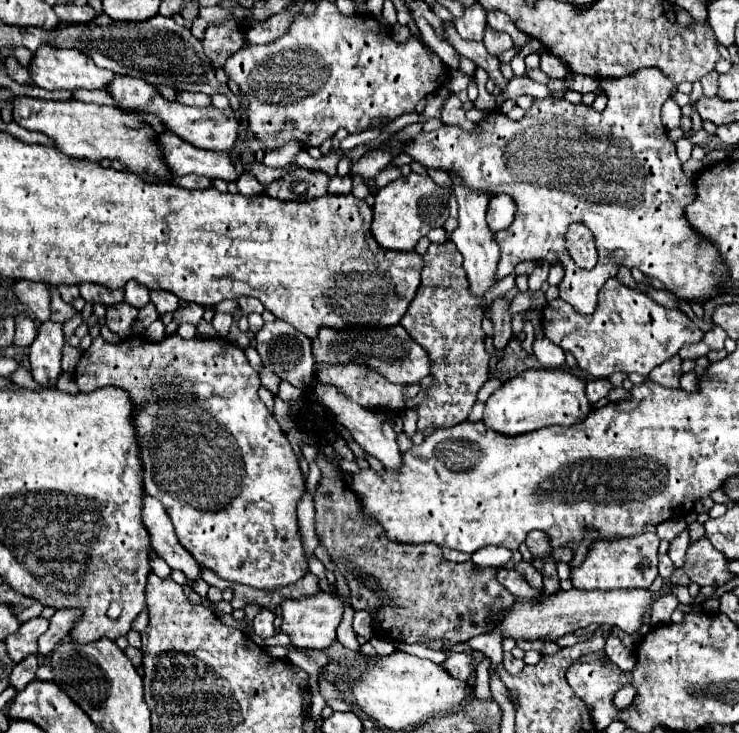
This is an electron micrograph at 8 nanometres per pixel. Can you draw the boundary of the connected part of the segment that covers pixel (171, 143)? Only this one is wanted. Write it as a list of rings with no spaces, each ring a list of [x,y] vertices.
[[[172,131],[160,135],[160,147],[168,167],[176,177],[194,173],[210,179],[222,179],[228,183],[238,181],[240,177],[230,159],[230,153],[208,153],[206,149],[196,149]]]

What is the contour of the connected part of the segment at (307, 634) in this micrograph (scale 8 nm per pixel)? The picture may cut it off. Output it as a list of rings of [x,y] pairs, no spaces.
[[[318,591],[312,597],[300,597],[300,599],[288,599],[282,603],[282,631],[288,633],[294,647],[302,649],[328,649],[336,641],[336,629],[342,621],[344,605],[336,593],[330,591]]]

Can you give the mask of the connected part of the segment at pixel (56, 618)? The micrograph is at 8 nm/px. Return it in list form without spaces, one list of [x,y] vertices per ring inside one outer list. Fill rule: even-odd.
[[[72,609],[56,611],[50,619],[48,631],[44,635],[40,635],[40,639],[38,639],[38,653],[48,655],[50,651],[54,651],[54,647],[68,637],[68,631],[72,629],[72,623],[78,617],[80,617],[80,611],[72,611]]]

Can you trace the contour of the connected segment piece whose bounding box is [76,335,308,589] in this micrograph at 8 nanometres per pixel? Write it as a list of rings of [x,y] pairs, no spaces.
[[[98,335],[92,341],[90,349],[86,353],[82,353],[80,363],[76,365],[76,385],[80,387],[82,393],[90,393],[90,391],[96,391],[102,387],[118,387],[130,395],[132,405],[136,405],[132,409],[132,417],[134,417],[134,427],[136,427],[136,445],[142,455],[140,459],[142,459],[142,469],[144,469],[144,477],[142,477],[144,491],[162,501],[168,517],[174,523],[178,541],[182,543],[182,547],[188,553],[192,553],[192,557],[200,565],[208,567],[210,571],[214,571],[222,579],[228,579],[234,583],[244,583],[244,585],[256,587],[256,589],[274,589],[274,587],[284,587],[284,585],[296,583],[308,571],[308,563],[304,559],[304,549],[302,549],[302,541],[300,541],[300,533],[298,533],[298,521],[296,521],[296,503],[304,495],[304,479],[302,479],[302,471],[298,465],[298,457],[294,455],[284,431],[280,429],[280,425],[276,423],[276,419],[272,417],[268,407],[260,401],[260,397],[258,397],[258,389],[260,389],[258,371],[254,367],[250,367],[242,349],[232,345],[228,339],[220,339],[220,337],[182,339],[180,335],[170,335],[160,343],[152,343],[142,337],[128,337],[120,343],[108,343],[102,335]]]

